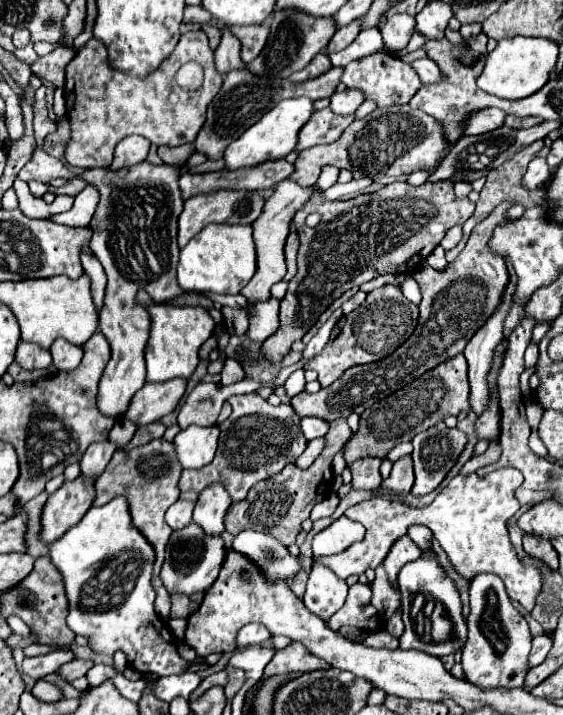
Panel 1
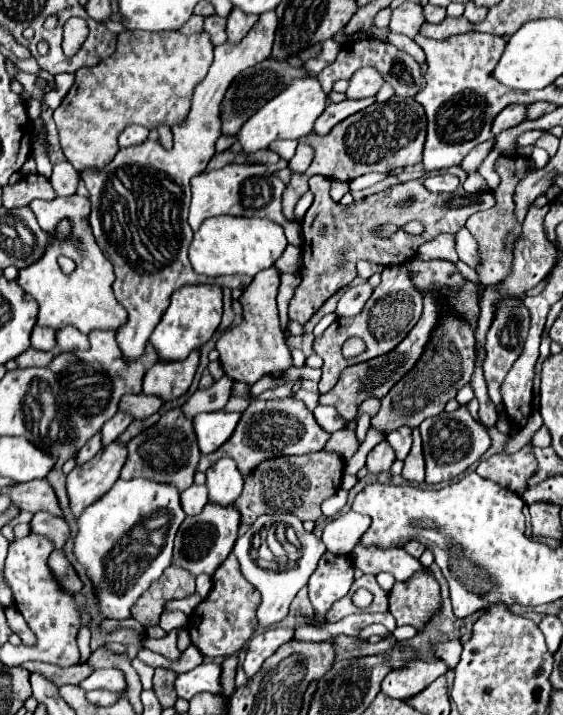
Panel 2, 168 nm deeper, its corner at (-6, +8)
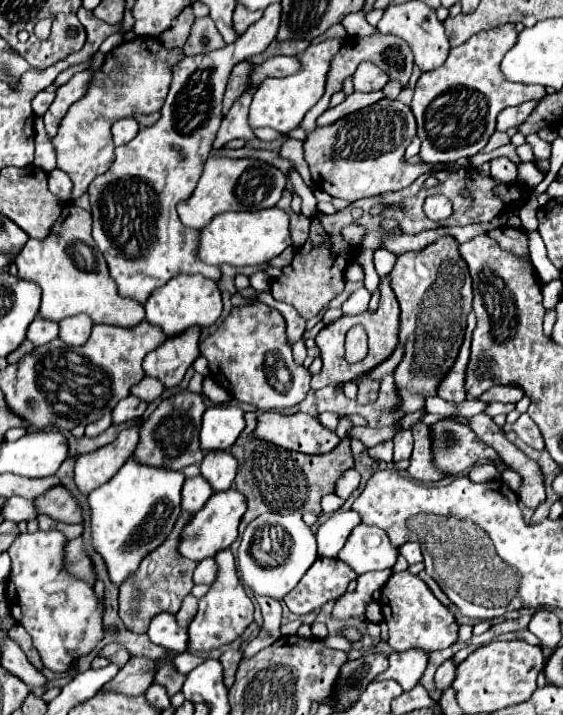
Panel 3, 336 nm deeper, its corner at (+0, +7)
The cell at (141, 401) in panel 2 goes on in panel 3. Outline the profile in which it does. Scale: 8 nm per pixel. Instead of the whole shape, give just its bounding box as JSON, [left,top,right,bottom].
[131,377,163,403]

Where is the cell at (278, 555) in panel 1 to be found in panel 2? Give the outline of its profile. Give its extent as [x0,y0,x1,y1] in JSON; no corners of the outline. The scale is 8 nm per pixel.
[233,514,325,628]

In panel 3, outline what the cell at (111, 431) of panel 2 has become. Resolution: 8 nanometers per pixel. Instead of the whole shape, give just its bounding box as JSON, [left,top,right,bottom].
[111,395,147,425]

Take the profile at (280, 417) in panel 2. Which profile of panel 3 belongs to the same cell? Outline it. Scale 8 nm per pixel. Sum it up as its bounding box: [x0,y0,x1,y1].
[253,411,339,455]

